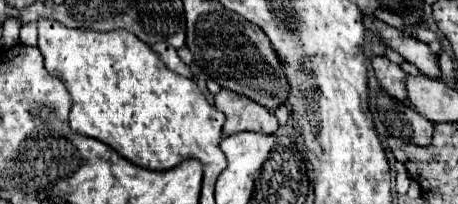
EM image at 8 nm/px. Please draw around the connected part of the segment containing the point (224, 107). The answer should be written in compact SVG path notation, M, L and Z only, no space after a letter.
M221 90L215 96L215 108L221 110L227 118L223 126L225 136L245 130L259 134L273 134L279 128L279 122L269 108L257 104L247 96L239 96L231 90Z

